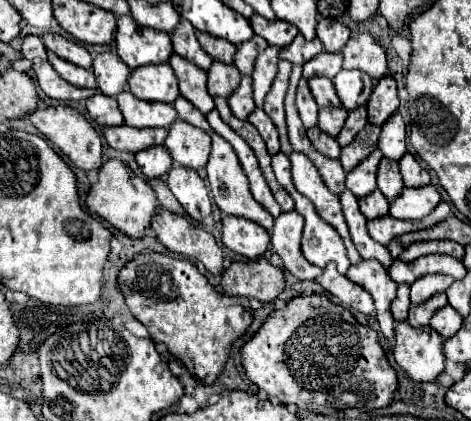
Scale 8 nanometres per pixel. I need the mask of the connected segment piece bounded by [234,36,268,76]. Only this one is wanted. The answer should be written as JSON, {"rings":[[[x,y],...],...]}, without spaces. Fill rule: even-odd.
{"rings":[[[254,36],[248,42],[238,46],[238,52],[236,52],[236,58],[234,58],[234,66],[240,70],[242,76],[250,76],[252,74],[256,56],[260,52],[264,52],[264,48],[268,48],[268,42],[264,38],[260,38],[260,36]]]}

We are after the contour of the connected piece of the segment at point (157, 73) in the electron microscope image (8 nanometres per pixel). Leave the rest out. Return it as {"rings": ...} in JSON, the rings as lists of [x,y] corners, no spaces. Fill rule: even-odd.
{"rings":[[[158,64],[158,66],[140,66],[132,70],[128,78],[130,92],[138,96],[140,100],[152,100],[152,102],[166,102],[172,104],[180,92],[178,92],[178,80],[170,68],[170,64]]]}

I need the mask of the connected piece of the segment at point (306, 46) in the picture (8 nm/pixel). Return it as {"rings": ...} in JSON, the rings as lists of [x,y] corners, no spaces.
{"rings":[[[296,36],[290,46],[286,46],[286,48],[280,50],[278,56],[280,56],[282,60],[288,60],[288,62],[292,62],[292,64],[302,66],[302,64],[306,64],[308,60],[312,60],[314,56],[318,56],[320,52],[322,52],[322,42],[320,42],[318,38],[312,40],[312,42],[308,42],[308,40],[304,40],[304,36]]]}

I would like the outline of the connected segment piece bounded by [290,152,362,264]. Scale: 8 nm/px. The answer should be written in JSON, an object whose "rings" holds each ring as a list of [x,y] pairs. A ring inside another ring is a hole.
{"rings":[[[292,152],[290,154],[290,162],[292,162],[292,180],[294,180],[294,186],[300,194],[304,194],[316,208],[318,216],[328,222],[332,228],[336,228],[336,232],[342,236],[344,240],[344,246],[348,250],[348,258],[352,264],[358,264],[362,260],[362,256],[356,252],[352,240],[350,240],[350,234],[348,234],[348,226],[346,226],[346,220],[342,216],[342,208],[340,208],[340,200],[336,194],[332,194],[318,170],[314,168],[314,164],[300,152]]]}

